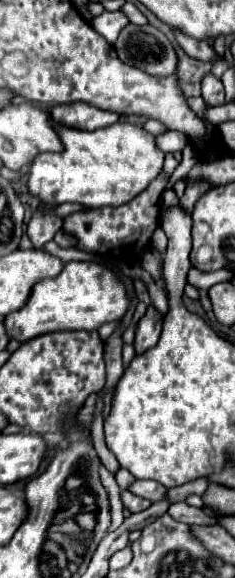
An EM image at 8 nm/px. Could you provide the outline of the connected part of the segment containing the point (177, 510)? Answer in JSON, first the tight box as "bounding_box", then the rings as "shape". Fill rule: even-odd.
{"bounding_box":[169,503,217,525],"shape":[[[173,503],[169,505],[169,515],[181,523],[187,525],[205,525],[205,523],[217,523],[215,517],[209,517],[203,509],[189,507],[187,503]]]}

